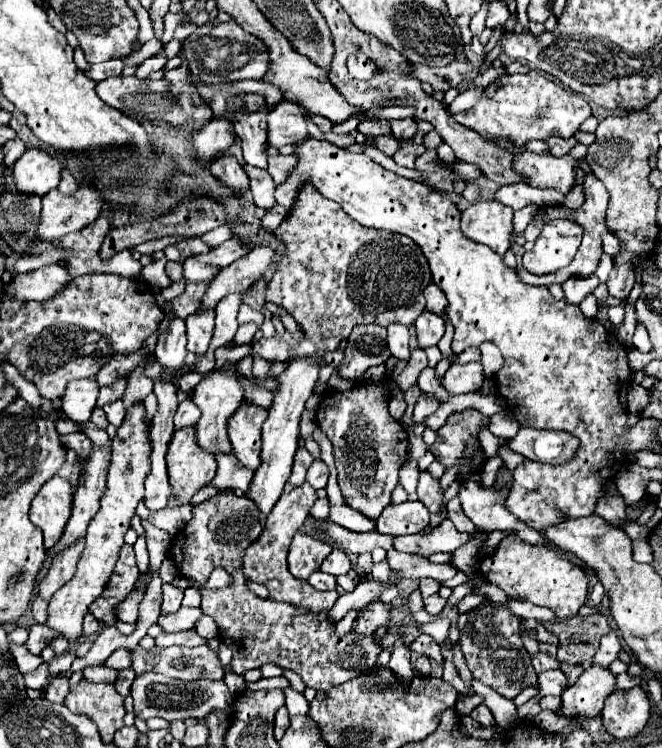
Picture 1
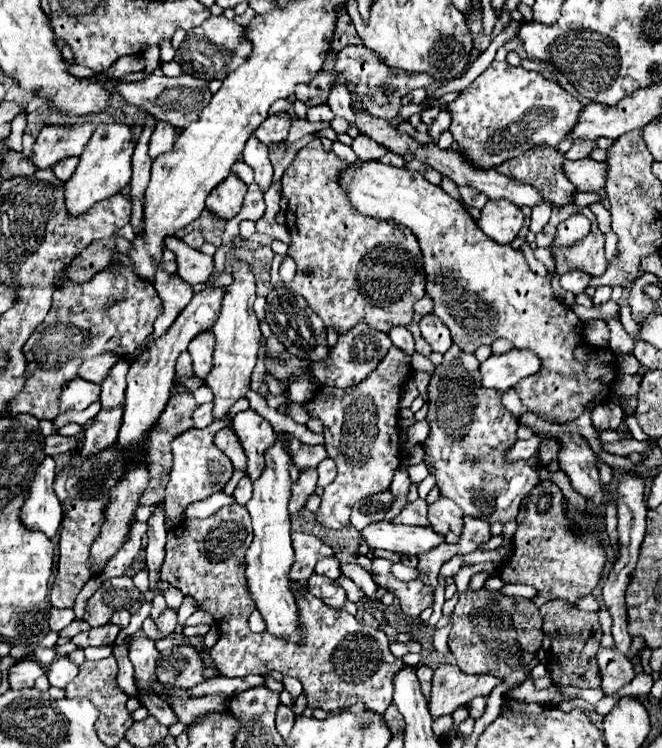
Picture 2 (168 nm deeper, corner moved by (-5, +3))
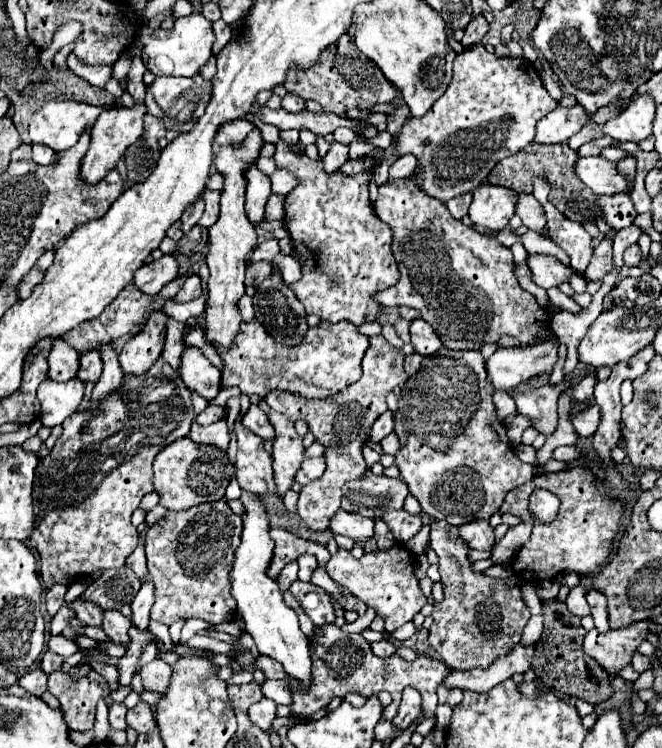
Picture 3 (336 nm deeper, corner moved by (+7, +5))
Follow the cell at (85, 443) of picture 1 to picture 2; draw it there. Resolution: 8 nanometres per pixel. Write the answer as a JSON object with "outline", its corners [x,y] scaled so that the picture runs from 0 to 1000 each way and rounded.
{"outline":[[[76,582],[66,587],[66,606],[69,608],[91,608],[100,603],[115,600],[115,584],[94,584],[94,582]]]}

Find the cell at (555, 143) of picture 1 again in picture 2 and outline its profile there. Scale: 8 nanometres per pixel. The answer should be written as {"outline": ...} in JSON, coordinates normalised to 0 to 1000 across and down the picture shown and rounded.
{"outline":[[[870,186],[864,199],[855,205],[858,213],[882,213],[882,210],[891,210],[891,205],[900,199],[900,191],[897,189],[876,189]]]}

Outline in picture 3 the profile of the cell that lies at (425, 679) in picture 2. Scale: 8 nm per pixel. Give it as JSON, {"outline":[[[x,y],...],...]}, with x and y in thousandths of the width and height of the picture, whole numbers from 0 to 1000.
{"outline":[[[613,918],[607,926],[607,940],[604,940],[601,956],[592,961],[592,967],[613,975],[622,964],[631,961],[634,953],[637,953],[637,929],[625,918]]]}

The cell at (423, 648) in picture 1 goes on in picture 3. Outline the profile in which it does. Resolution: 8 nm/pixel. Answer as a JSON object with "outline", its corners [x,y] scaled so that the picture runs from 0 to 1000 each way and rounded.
{"outline":[[[577,854],[574,860],[562,860],[562,870],[565,870],[571,878],[589,878],[592,873],[598,873],[598,862],[589,860],[586,854]]]}

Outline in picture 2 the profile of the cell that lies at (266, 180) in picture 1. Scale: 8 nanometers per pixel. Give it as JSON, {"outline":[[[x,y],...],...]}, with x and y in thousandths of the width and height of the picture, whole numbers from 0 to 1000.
{"outline":[[[367,215],[356,217],[349,229],[355,231],[372,247],[378,247],[384,242],[382,227]]]}

